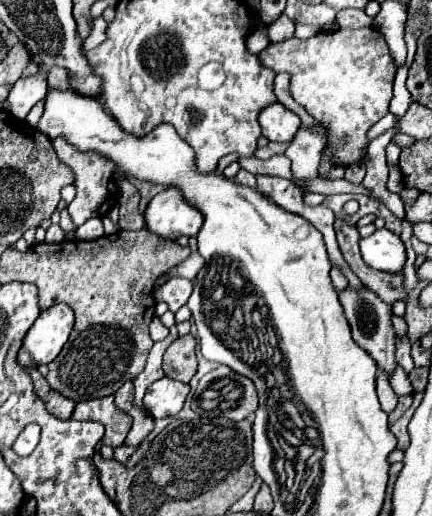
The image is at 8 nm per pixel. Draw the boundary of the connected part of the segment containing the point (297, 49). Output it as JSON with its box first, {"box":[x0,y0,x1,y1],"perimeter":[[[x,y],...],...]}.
{"box":[259,28,395,166],"perimeter":[[[359,28],[359,30],[319,32],[307,40],[291,38],[277,44],[269,44],[263,52],[259,52],[259,62],[265,68],[277,70],[277,72],[289,72],[293,100],[301,104],[313,118],[323,122],[331,130],[333,138],[347,136],[345,148],[337,148],[333,152],[335,162],[343,166],[357,162],[361,156],[361,150],[367,146],[367,130],[389,112],[389,100],[393,96],[391,88],[395,78],[395,66],[383,34],[379,34],[379,30],[375,28]]]}

